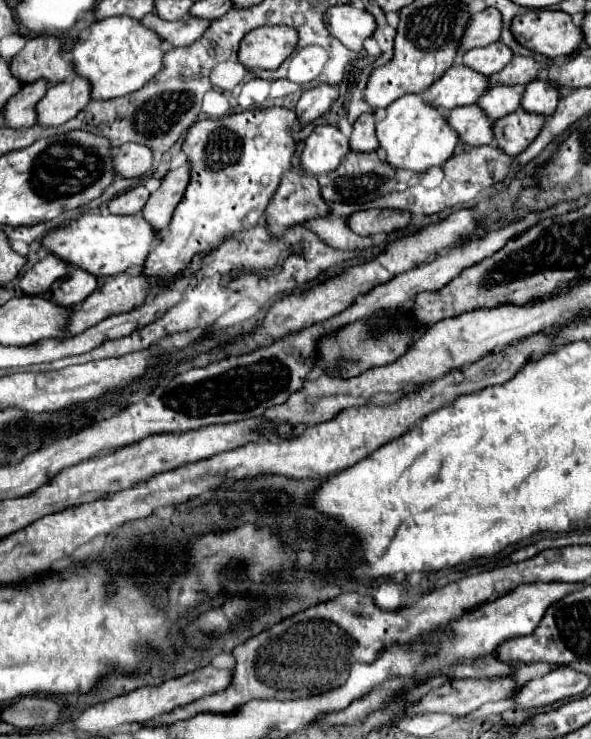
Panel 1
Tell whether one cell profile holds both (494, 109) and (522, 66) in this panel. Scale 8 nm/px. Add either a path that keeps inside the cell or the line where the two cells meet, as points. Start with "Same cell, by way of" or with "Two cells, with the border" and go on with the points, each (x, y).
Two cells, with the border (490, 86), (495, 86), (499, 83), (505, 84), (506, 86), (516, 86), (518, 84), (526, 86)

